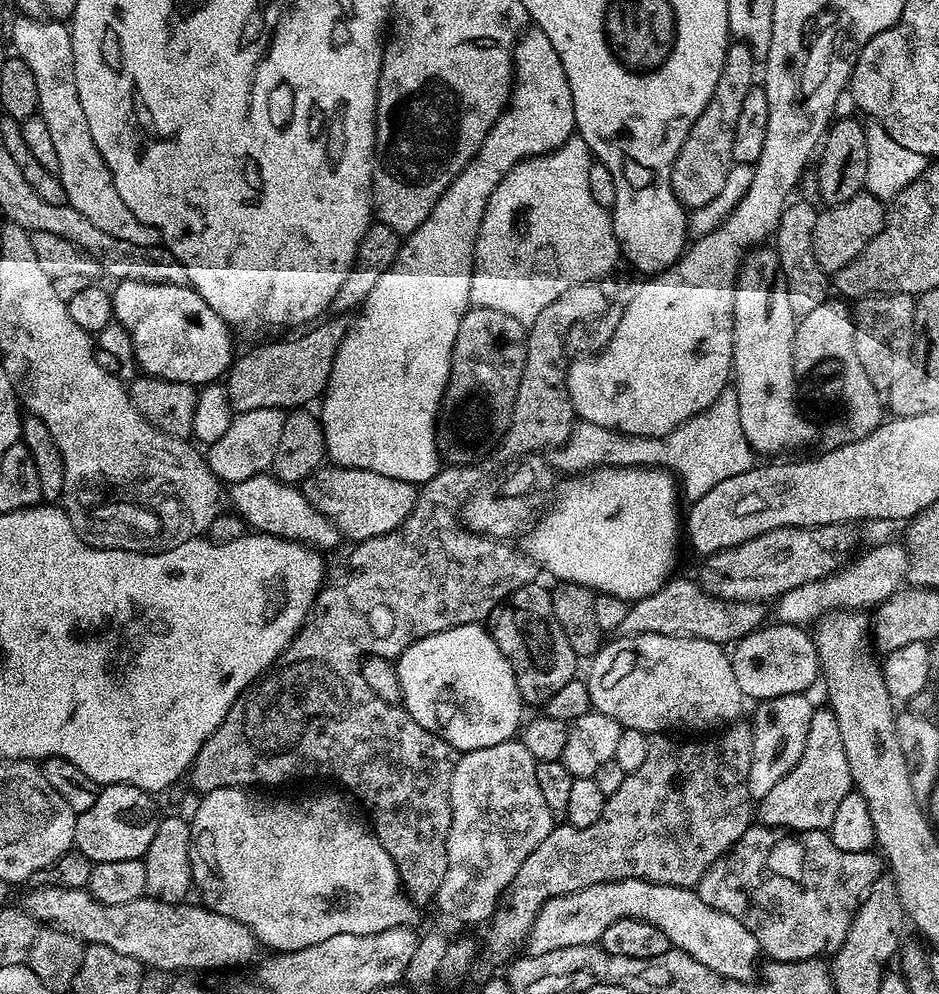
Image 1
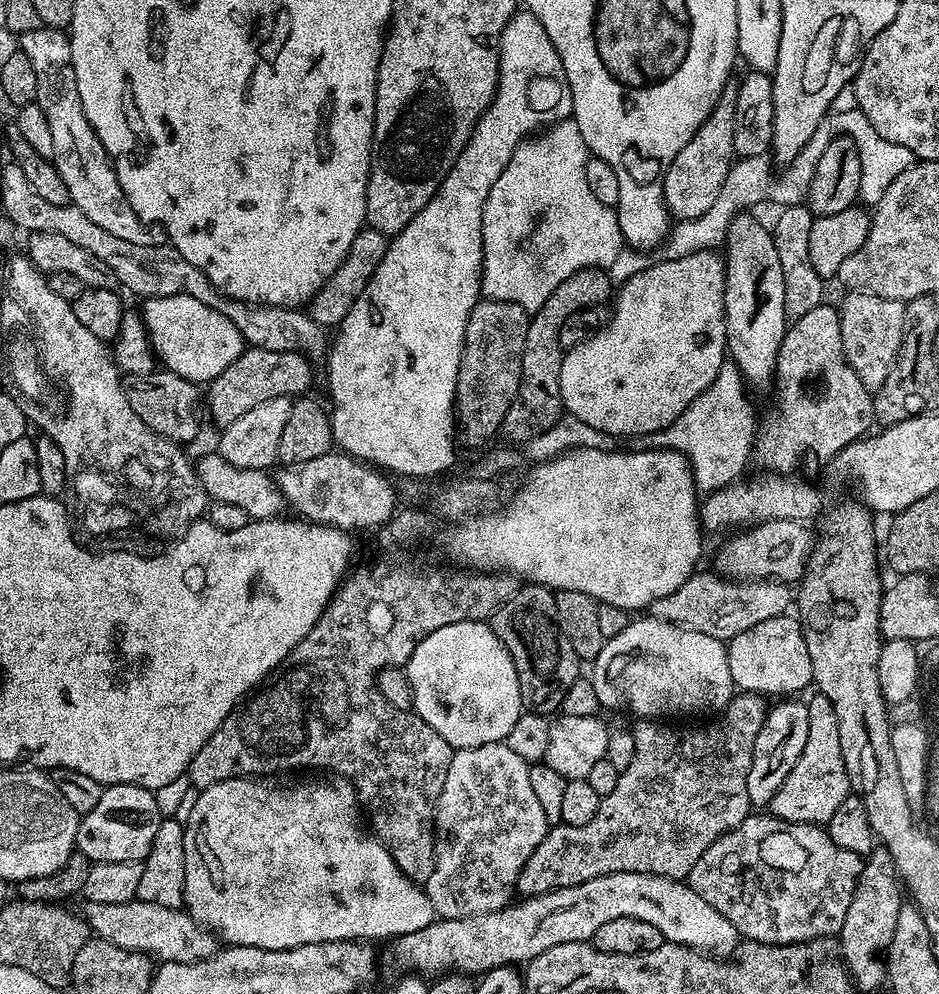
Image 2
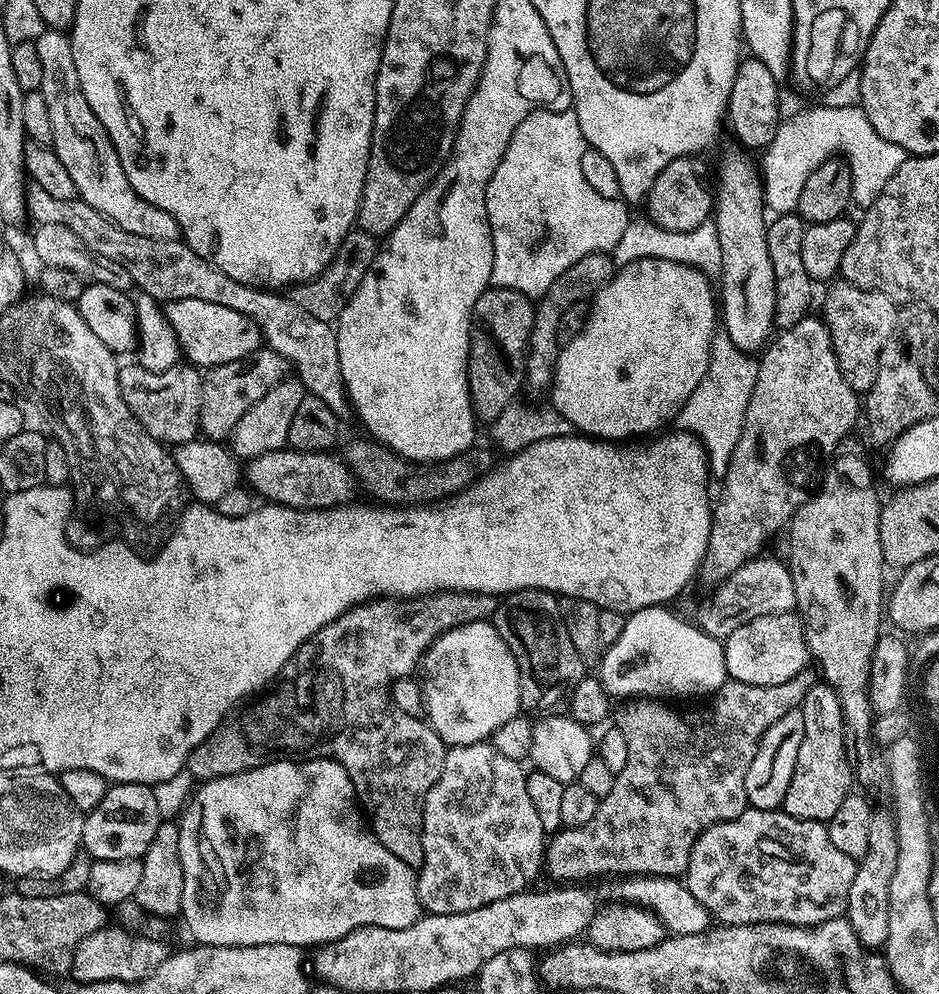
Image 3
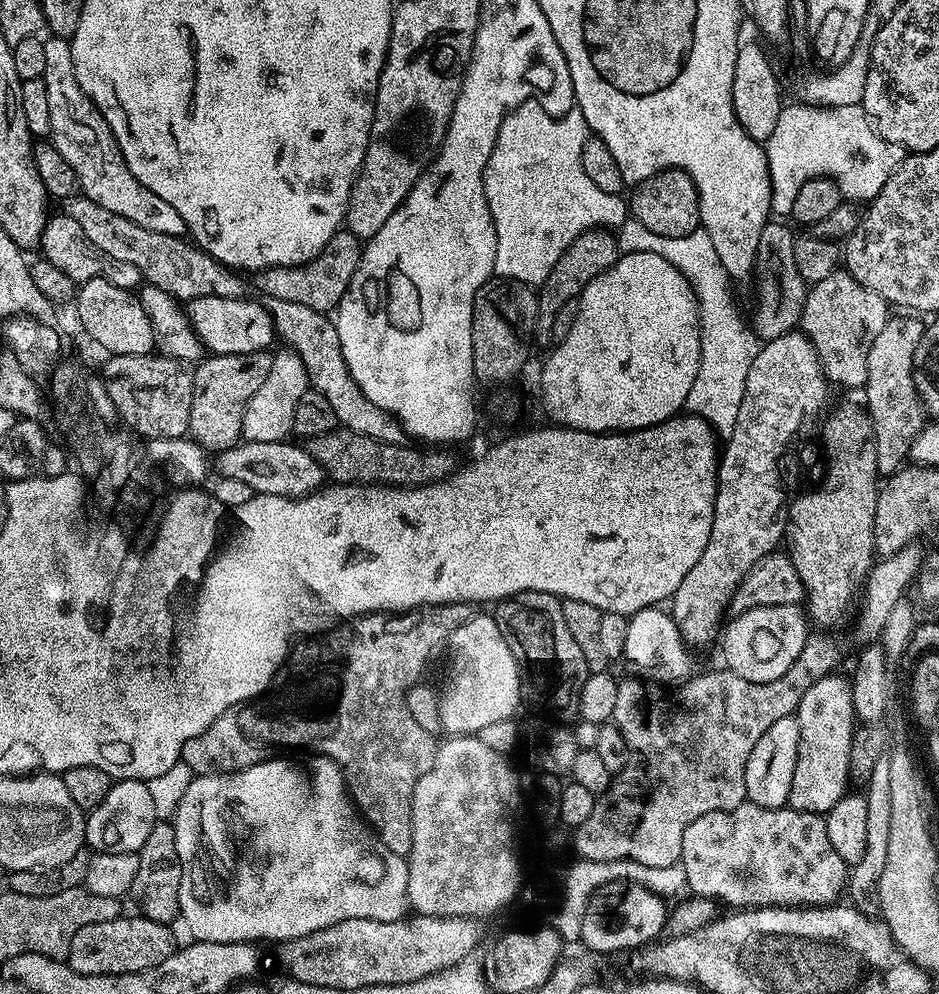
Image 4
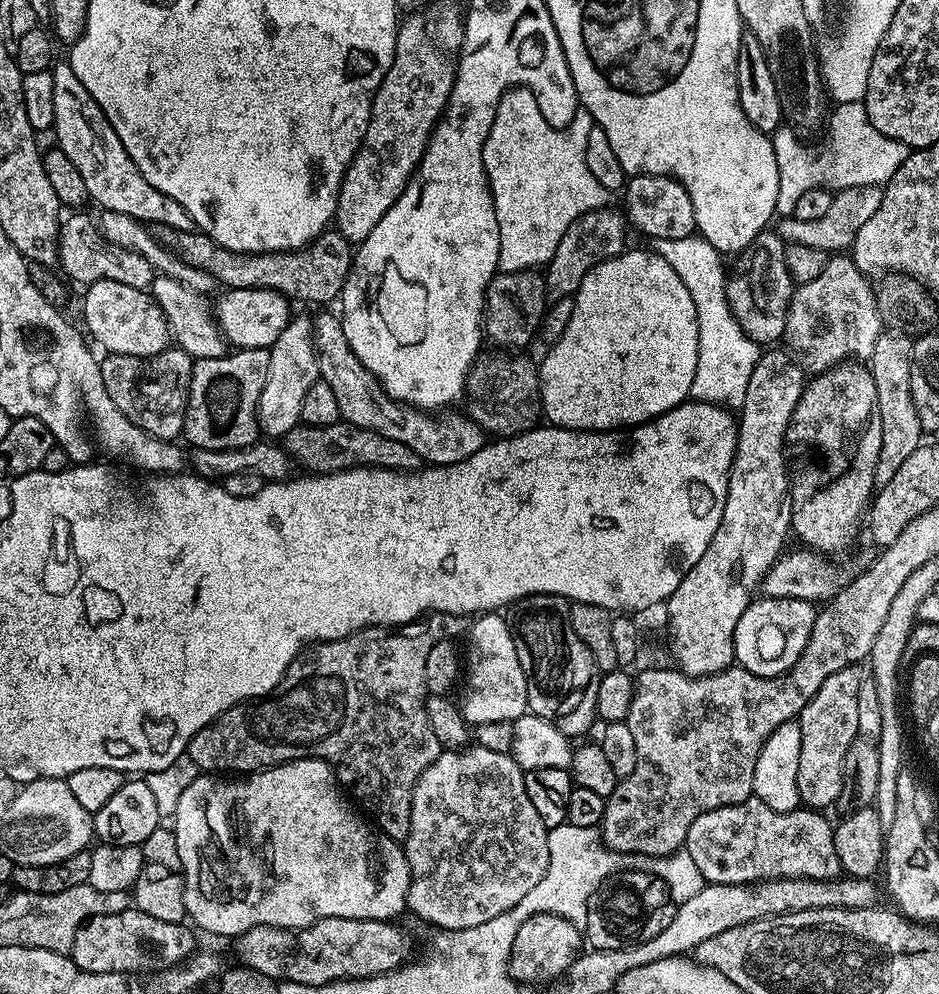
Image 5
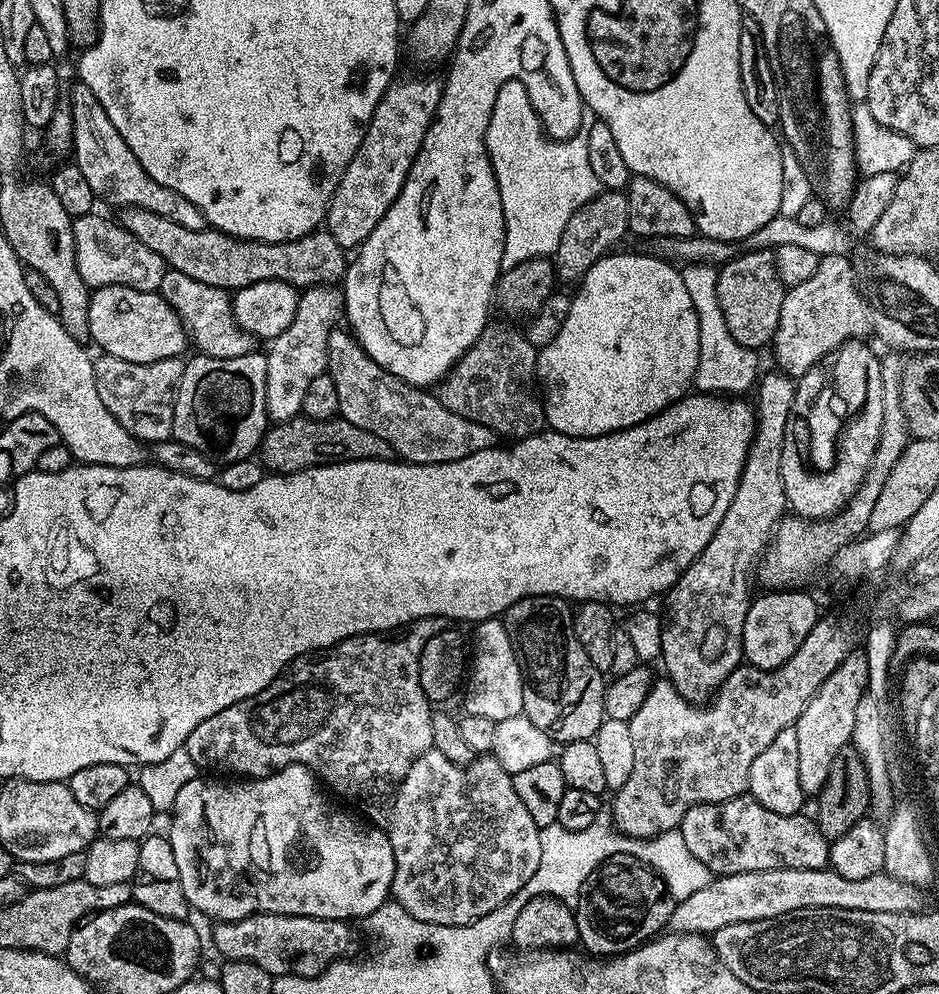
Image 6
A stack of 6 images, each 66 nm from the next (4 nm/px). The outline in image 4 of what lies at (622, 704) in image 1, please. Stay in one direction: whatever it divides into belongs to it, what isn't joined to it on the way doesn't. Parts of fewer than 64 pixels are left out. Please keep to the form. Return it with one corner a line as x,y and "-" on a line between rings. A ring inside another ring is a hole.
663,607
643,608
630,617
622,660
636,671
633,673
637,677
649,682
659,682
664,686
683,682
693,675
692,655
694,655
693,649
684,641
678,626

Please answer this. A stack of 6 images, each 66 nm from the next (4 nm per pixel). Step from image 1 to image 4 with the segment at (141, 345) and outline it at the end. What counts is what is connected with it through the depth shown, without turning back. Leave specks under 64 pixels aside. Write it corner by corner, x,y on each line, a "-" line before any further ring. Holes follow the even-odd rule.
194,298
187,301
186,311
200,343
209,353
217,356
246,354
271,349
274,341
272,316
267,307
256,300
238,298

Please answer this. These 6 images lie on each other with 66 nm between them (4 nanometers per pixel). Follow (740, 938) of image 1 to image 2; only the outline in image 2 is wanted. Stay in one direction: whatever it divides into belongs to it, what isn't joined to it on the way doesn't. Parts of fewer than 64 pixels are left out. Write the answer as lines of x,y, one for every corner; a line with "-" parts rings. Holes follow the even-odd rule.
611,872
590,878
578,886
556,888
517,902
500,912
487,912
461,920
437,918
430,926
414,930
414,934
395,937
391,941
392,956
402,970
411,970
428,978
449,972
483,974
491,968
520,966
550,946
562,942
588,942
601,926
614,918
638,918
662,930
665,941
694,948
717,958
728,958
738,947
736,927
710,902
705,902
684,880
658,874

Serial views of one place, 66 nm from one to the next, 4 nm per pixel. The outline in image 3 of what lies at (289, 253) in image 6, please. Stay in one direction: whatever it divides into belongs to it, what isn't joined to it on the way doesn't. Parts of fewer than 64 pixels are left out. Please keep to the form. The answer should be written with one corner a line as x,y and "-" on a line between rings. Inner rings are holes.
359,230
348,232
343,242
336,247
332,261
313,280
303,280
301,284
295,285
291,289
290,299
298,306
302,306
306,314
314,314
314,318
322,318
322,322
332,324
339,320
354,290
358,290
362,278
366,278
366,270
370,270
374,262
377,247
377,237
370,233

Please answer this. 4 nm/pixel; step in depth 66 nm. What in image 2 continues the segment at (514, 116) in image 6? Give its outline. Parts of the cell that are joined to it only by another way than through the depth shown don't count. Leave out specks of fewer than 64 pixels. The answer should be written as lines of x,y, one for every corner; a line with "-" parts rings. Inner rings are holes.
564,120
551,125
554,134
550,134
550,126
543,130
537,131
535,134
523,140
514,150
514,154
510,154
510,162
506,166
506,170
502,170
502,174
498,174
498,182
494,182
494,186
490,186
490,194
486,198
486,206
482,210
482,246
484,247
484,257
482,258
482,266
480,267
480,290
481,293
489,300
509,300
518,306
522,306
524,311
531,314
538,311
546,302
546,298
550,298
548,292
548,200
556,200
556,284
560,286
566,278
570,278
571,274
577,273
580,269
586,268
603,268
611,269
611,265
619,258
621,250
624,250
624,233
620,220
616,216
615,209
606,203
602,203
590,191
586,179
586,162
590,158
588,148
580,148
580,154
576,154
576,158
570,158
572,154
568,152
560,152
560,138
564,132

